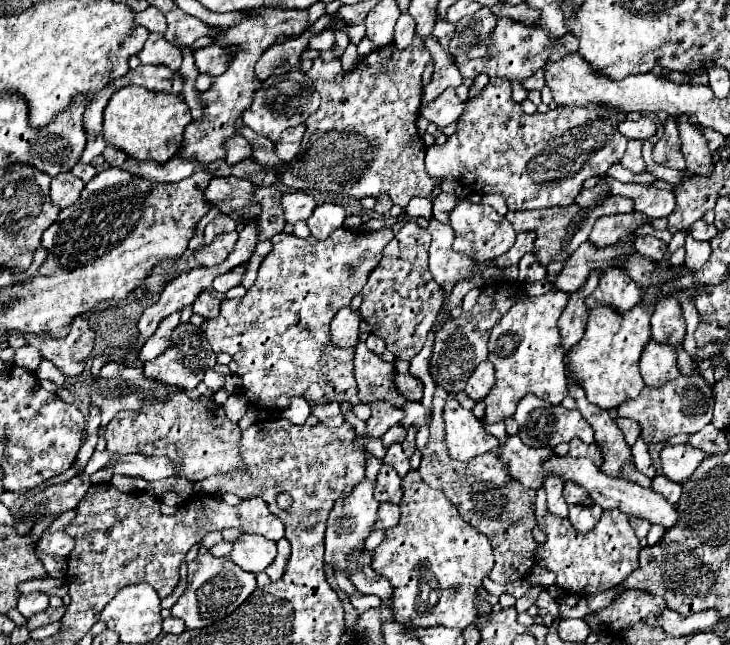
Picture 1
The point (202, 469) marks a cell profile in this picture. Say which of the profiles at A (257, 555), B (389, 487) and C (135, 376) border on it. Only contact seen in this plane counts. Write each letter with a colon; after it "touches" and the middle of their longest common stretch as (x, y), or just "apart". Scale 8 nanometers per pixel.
A: apart
B: apart
C: touches (132, 411)

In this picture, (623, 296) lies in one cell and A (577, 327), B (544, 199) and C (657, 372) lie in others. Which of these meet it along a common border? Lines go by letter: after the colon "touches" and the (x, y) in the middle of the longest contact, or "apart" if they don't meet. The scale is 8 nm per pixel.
A: touches (593, 291)
B: apart
C: apart

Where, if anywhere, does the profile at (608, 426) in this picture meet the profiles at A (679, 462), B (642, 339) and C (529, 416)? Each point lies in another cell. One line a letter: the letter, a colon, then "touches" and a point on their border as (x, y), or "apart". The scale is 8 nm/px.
A: apart
B: touches (586, 394)
C: touches (588, 423)

